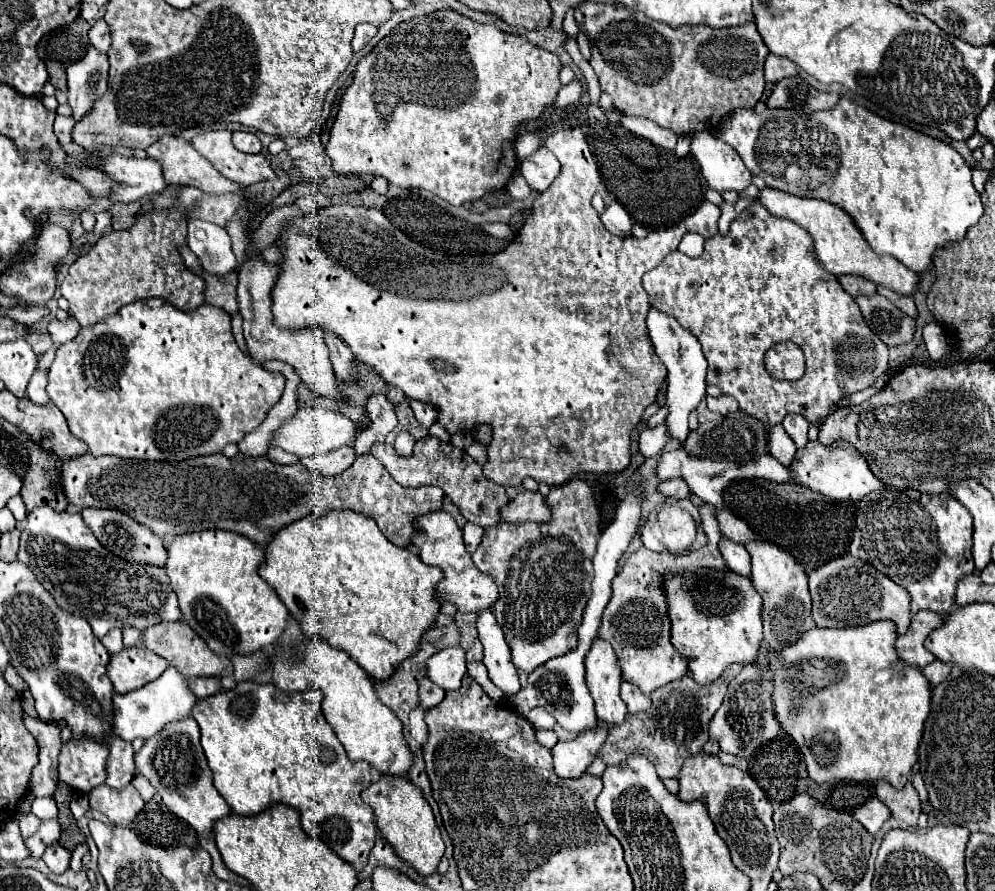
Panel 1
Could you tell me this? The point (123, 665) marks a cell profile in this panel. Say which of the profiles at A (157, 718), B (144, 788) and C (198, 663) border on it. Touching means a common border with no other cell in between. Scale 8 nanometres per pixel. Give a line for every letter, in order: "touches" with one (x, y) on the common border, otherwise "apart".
A: touches (144, 684)
B: apart
C: touches (156, 653)

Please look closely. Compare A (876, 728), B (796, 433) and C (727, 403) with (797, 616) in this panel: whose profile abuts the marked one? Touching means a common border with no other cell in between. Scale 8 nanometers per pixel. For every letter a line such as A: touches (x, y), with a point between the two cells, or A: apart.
A: touches (794, 642)
B: apart
C: apart

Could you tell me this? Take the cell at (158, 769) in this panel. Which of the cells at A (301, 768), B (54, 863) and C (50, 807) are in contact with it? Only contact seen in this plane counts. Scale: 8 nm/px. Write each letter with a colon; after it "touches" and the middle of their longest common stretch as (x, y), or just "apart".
A: touches (208, 764)
B: apart
C: apart

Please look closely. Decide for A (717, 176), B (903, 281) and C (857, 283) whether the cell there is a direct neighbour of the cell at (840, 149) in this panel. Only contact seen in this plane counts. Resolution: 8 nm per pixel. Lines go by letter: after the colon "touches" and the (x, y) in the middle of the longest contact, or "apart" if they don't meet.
A: touches (736, 152)
B: touches (854, 223)
C: apart

